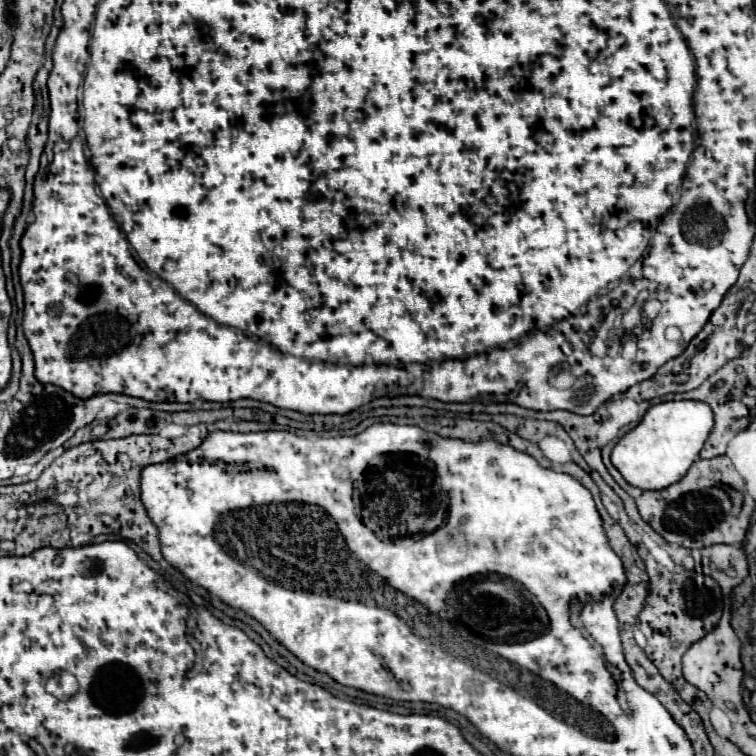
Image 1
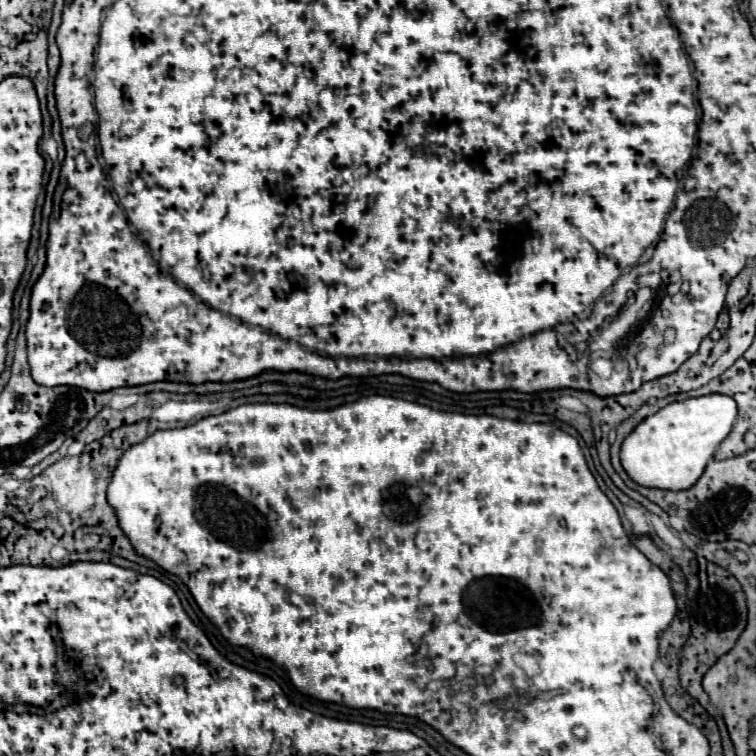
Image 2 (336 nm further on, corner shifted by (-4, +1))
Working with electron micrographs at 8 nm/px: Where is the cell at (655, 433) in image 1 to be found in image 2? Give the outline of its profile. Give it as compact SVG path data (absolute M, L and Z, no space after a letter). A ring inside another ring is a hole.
M712 393L686 401L676 401L646 417L622 443L620 461L630 479L654 489L690 489L706 469L720 441L730 433L736 419L736 401L728 395Z

